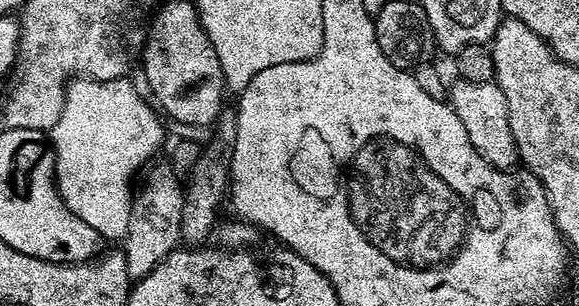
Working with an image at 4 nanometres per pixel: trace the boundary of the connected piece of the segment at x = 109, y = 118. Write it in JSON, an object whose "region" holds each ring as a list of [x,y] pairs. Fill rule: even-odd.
{"region":[[[76,77],[68,85],[67,103],[61,112],[61,120],[57,120],[55,127],[49,131],[51,148],[55,151],[55,182],[59,186],[61,200],[65,200],[73,216],[81,216],[81,220],[85,220],[89,228],[97,228],[104,240],[126,238],[133,203],[131,181],[134,180],[135,173],[137,178],[140,171],[156,157],[154,154],[158,152],[159,145],[165,141],[165,126],[161,120],[159,123],[160,115],[156,107],[150,101],[147,103],[139,95],[138,88],[127,81],[131,80],[121,77],[98,82],[92,78]]]}

